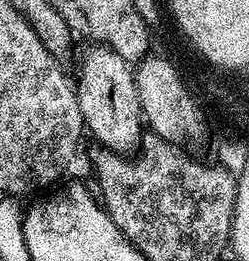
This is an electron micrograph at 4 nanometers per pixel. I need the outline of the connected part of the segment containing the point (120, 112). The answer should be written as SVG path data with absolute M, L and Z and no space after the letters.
M91 43L86 47L83 62L79 65L79 81L77 77L79 106L86 132L92 133L104 149L124 155L134 154L143 143L145 122L132 66L106 45Z

